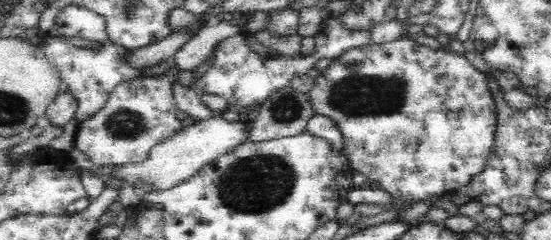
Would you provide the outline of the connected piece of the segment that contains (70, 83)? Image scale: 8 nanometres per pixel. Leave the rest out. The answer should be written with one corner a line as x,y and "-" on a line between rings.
44,37
42,43
46,58
58,70
59,91
67,93
75,99
77,108
75,111
76,121
87,121
96,113
103,103
108,99
110,92
120,83
125,81
145,77
146,68
132,66
128,62
128,57
135,50
105,42
97,50
74,47
69,42
56,37

